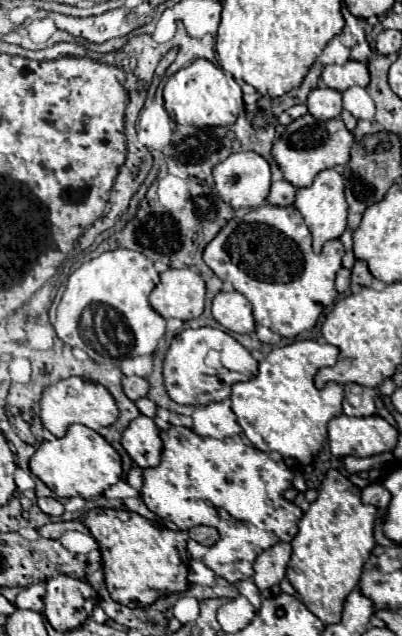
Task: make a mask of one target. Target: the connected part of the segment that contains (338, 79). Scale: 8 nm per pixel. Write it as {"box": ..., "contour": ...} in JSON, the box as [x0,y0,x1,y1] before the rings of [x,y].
{"box":[321,60,369,92],"contour":[[[349,60],[345,64],[333,64],[333,66],[325,66],[321,80],[327,88],[333,88],[337,92],[343,92],[351,86],[367,86],[369,84],[369,70],[365,64],[357,62],[357,60]]]}

